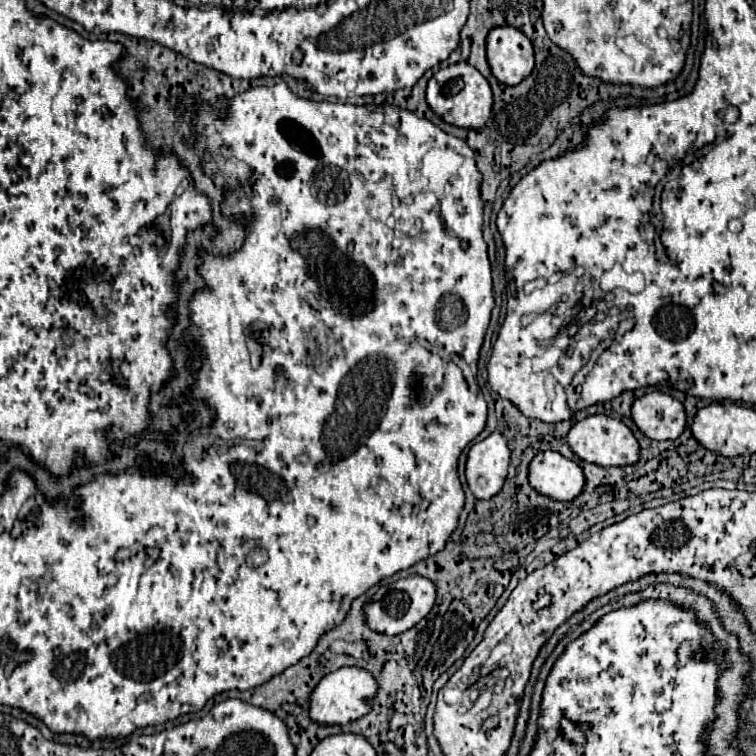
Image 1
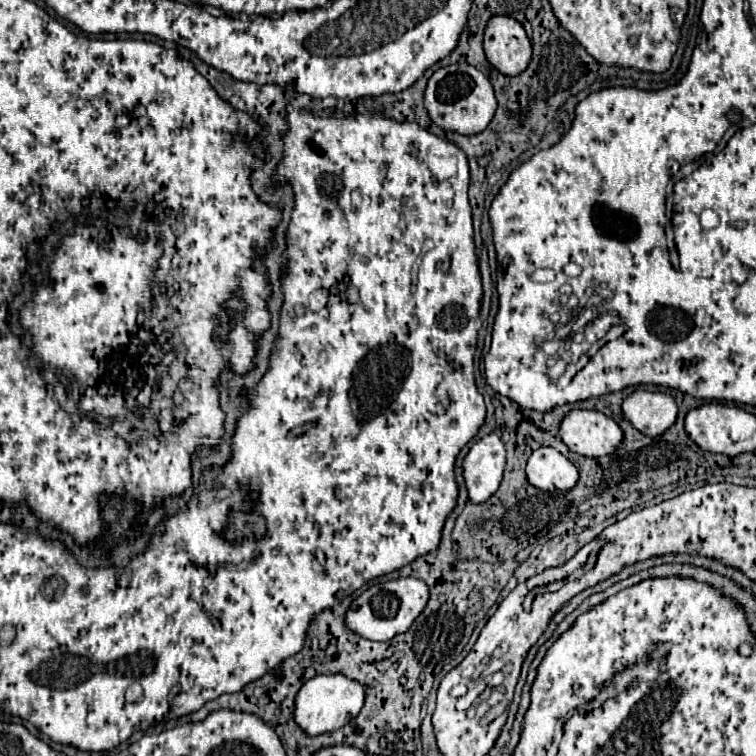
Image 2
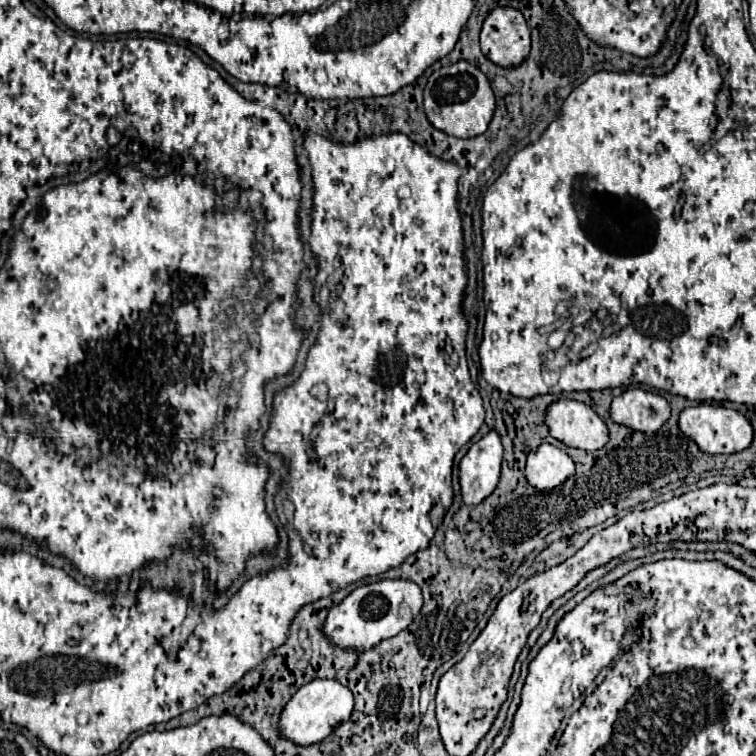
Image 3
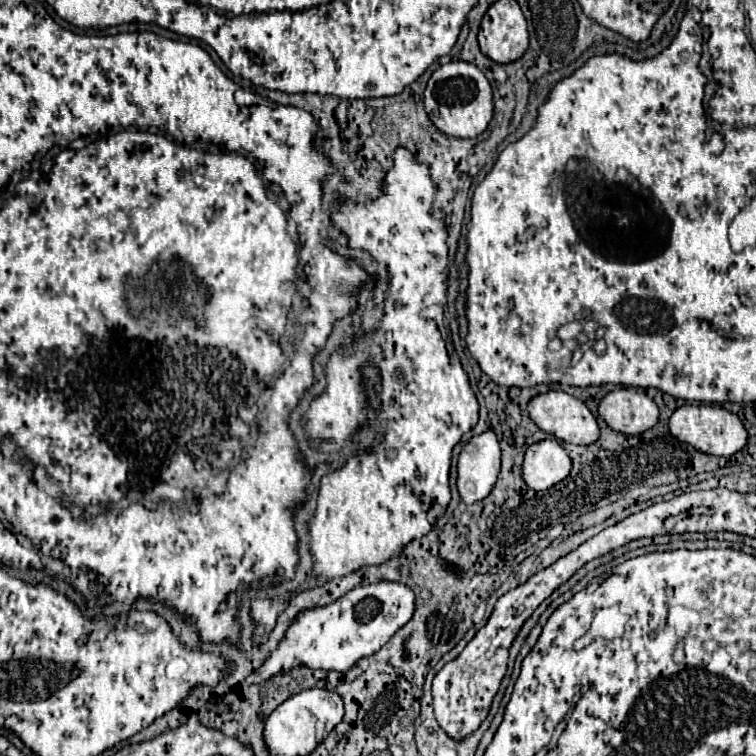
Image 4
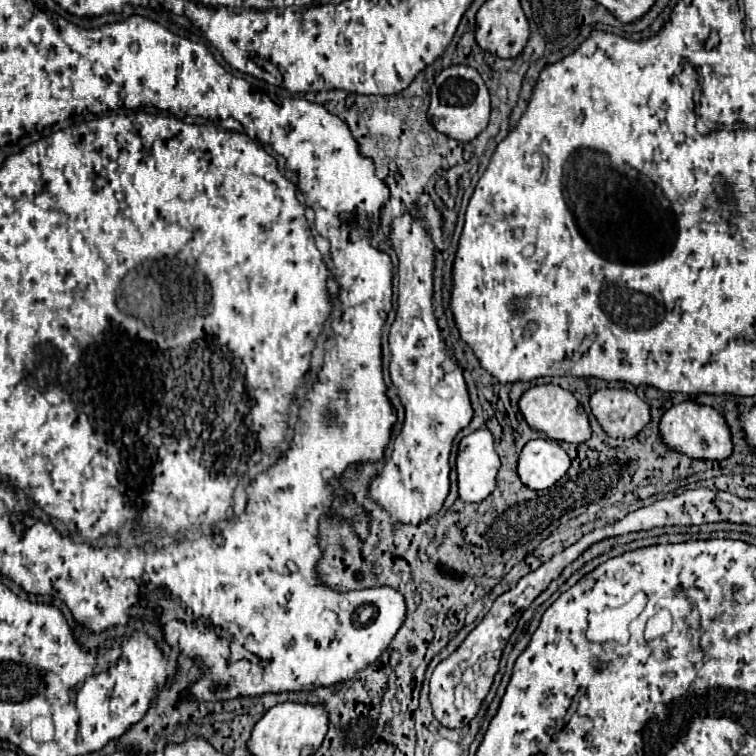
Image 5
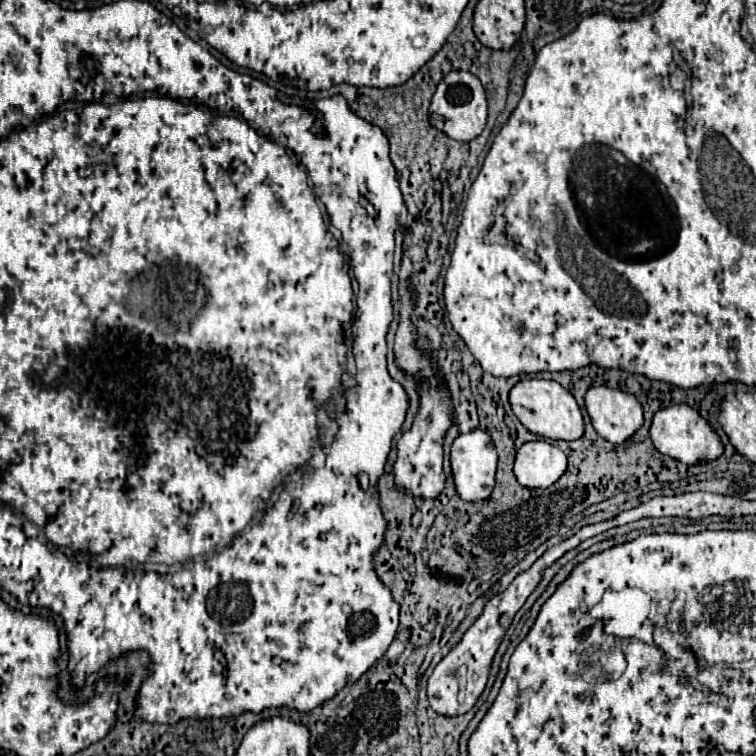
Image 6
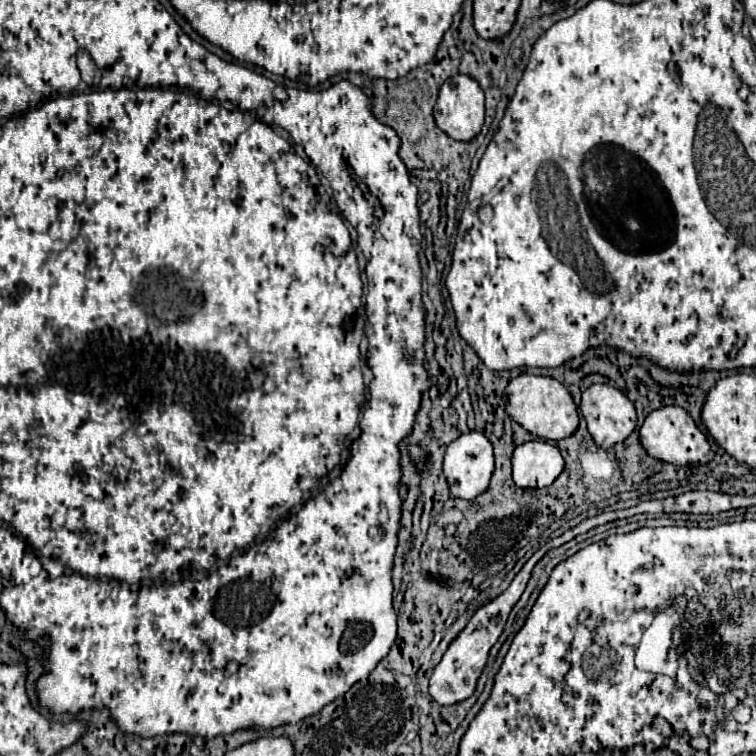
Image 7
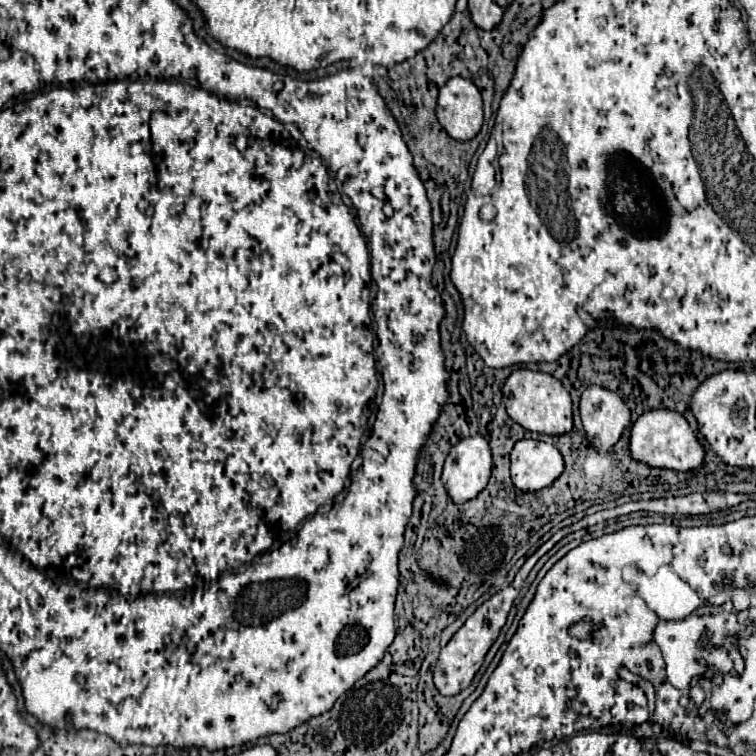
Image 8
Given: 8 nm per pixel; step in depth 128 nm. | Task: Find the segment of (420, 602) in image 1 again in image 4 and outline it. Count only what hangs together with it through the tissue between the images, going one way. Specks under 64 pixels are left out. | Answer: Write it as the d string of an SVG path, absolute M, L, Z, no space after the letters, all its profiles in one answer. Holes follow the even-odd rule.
M376 582L370 586L354 588L324 608L306 610L296 618L296 622L286 632L286 638L262 664L260 672L252 676L252 680L264 682L280 670L290 670L298 664L346 672L360 658L378 652L392 638L392 634L412 618L414 600L416 596L406 584Z

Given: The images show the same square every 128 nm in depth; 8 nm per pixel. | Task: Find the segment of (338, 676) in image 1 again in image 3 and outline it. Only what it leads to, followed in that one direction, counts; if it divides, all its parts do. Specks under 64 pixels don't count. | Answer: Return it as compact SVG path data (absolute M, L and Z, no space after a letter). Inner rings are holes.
M312 680L304 684L286 704L280 718L280 734L296 744L318 744L330 736L332 728L346 722L354 710L354 694L338 680Z

